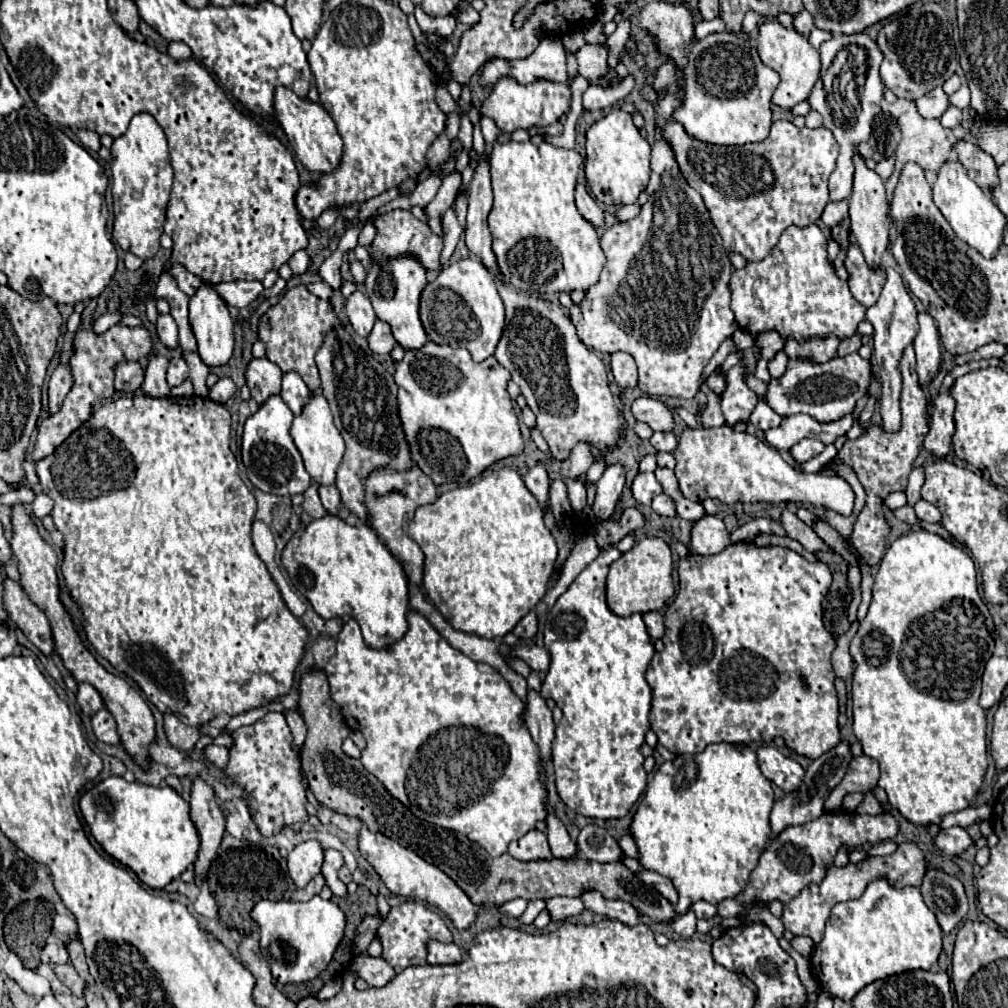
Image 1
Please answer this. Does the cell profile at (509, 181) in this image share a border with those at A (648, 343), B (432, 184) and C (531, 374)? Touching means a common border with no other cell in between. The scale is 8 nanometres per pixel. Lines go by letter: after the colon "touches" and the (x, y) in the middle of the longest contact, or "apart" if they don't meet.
A: touches (603, 265)
B: apart
C: touches (523, 290)

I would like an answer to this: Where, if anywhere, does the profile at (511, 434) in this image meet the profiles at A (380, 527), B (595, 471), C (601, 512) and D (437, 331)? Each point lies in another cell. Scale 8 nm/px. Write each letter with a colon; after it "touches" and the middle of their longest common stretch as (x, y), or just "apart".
A: touches (426, 474)
B: apart
C: apart
D: touches (460, 347)

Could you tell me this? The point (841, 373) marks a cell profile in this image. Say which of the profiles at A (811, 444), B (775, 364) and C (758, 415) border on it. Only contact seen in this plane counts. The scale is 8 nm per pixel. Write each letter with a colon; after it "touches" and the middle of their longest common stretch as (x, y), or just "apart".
A: apart
B: touches (784, 370)
C: touches (772, 408)

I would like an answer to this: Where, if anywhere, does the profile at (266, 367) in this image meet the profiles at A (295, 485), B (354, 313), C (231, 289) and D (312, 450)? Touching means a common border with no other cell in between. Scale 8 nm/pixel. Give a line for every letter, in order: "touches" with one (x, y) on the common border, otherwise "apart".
A: touches (268, 397)
B: apart
C: apart
D: apart

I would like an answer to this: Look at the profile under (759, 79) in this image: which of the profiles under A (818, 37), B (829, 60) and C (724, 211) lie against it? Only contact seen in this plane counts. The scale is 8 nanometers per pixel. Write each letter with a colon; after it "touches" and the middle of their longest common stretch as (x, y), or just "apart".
A: apart
B: apart
C: touches (719, 144)

